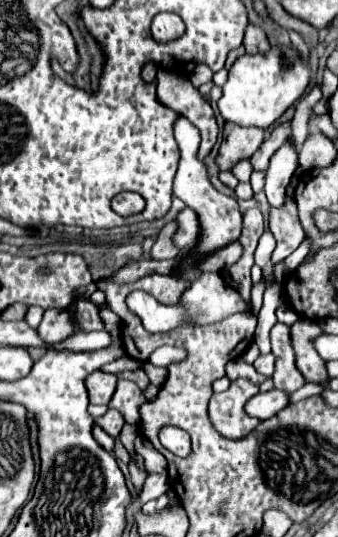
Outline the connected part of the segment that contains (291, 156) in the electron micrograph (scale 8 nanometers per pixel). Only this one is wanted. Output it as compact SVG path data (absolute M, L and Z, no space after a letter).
M288 138L286 144L280 146L280 150L276 150L276 154L270 158L270 166L266 170L264 192L268 196L270 206L280 206L284 202L286 186L296 168L298 168L298 150Z

